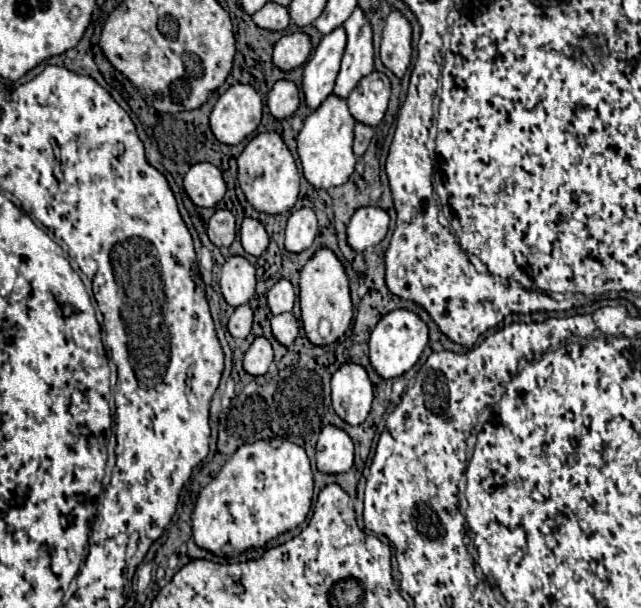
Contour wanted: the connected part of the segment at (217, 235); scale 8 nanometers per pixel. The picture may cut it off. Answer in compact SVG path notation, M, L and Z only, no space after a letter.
M216 210L208 222L208 236L218 248L228 248L236 238L236 222L232 212Z

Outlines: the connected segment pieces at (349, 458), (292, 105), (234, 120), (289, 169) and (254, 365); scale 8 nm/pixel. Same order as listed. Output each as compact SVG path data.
M324 426L316 442L316 464L320 472L340 474L348 472L354 462L354 444L350 436L338 426Z
M278 80L272 86L272 90L268 92L268 102L266 104L268 104L274 118L278 118L278 120L288 118L300 106L300 90L290 80Z
M232 84L214 104L210 128L224 144L240 144L262 120L262 98L250 84Z
M278 132L256 134L246 144L242 154L238 156L238 182L242 192L246 194L246 200L260 212L280 214L294 208L298 198L300 174L298 174L294 156L290 154L288 146L284 144Z
M258 336L248 352L244 354L244 370L252 376L262 376L268 372L268 366L274 360L274 352L270 346L270 340L264 336Z

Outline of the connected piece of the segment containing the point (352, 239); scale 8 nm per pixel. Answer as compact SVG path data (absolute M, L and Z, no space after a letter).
M378 206L358 208L348 224L348 244L356 252L364 252L368 246L376 246L386 236L388 222L388 212Z

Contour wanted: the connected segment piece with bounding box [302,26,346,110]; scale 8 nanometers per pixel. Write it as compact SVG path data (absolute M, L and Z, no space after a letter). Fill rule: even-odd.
M342 26L324 34L314 54L304 64L302 90L308 102L308 108L318 108L322 100L334 90L334 80L338 76L340 60L346 48L346 32Z

